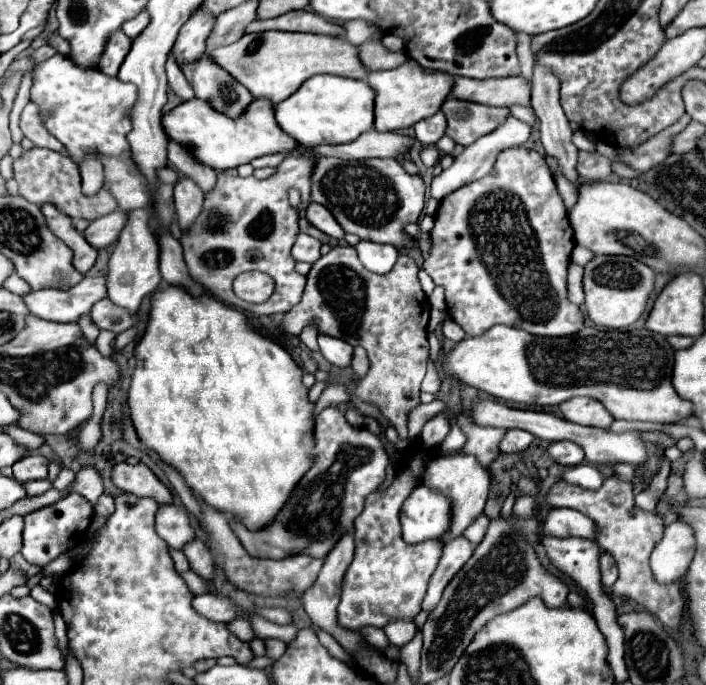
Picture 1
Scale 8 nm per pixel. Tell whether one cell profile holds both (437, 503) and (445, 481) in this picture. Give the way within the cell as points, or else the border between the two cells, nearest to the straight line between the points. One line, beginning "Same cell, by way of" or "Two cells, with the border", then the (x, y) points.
Two cells, with the border (422, 484), (429, 489), (437, 490), (440, 494), (445, 494), (446, 498), (450, 499), (450, 527), (441, 539)

